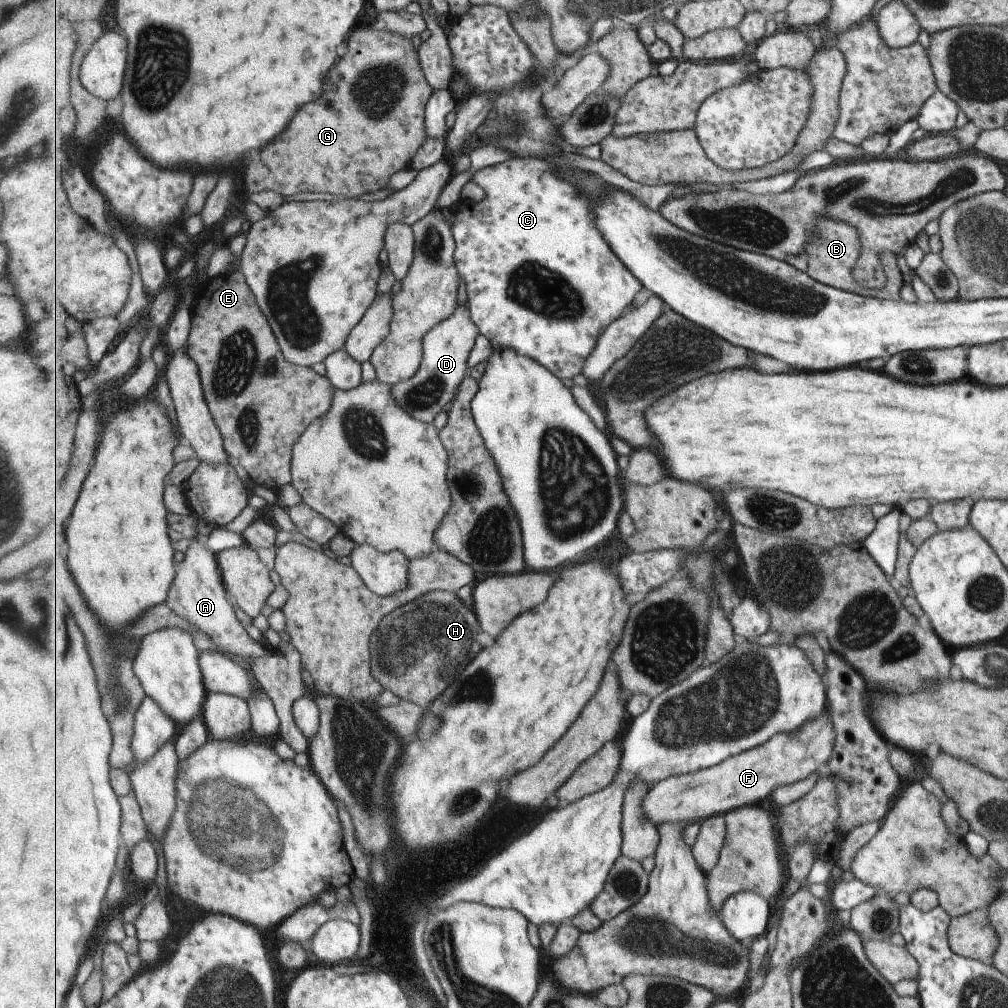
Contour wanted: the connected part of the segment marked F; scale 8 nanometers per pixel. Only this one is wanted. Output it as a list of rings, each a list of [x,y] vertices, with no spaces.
[[[820,712],[794,733],[781,733],[761,746],[725,759],[721,764],[651,786],[643,801],[646,817],[658,827],[664,822],[695,823],[758,803],[777,787],[805,780],[815,771],[821,771],[833,754],[835,740],[836,732],[829,712]]]

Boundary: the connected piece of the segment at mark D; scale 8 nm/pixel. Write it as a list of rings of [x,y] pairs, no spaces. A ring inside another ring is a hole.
[[[466,302],[443,322],[440,322],[424,338],[424,359],[421,368],[412,379],[392,385],[396,401],[403,405],[417,420],[435,424],[437,415],[445,410],[457,396],[463,378],[469,375],[468,360],[476,347],[477,338],[482,332],[472,319],[472,312]]]

